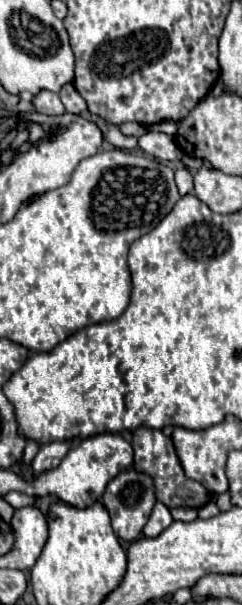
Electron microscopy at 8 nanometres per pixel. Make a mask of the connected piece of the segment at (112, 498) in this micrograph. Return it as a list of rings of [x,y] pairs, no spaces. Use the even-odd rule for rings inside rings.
[[[133,466],[121,474],[117,474],[105,488],[101,502],[105,504],[105,508],[111,514],[111,524],[113,530],[119,538],[131,542],[141,534],[141,528],[145,526],[145,520],[149,518],[149,512],[153,510],[155,504],[155,486],[153,486],[153,478],[145,472],[137,472]]]

